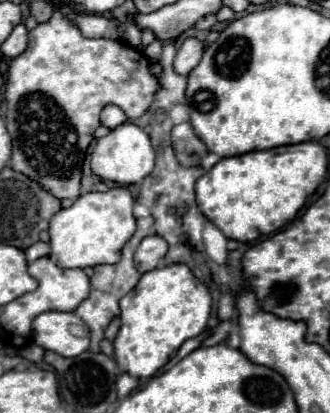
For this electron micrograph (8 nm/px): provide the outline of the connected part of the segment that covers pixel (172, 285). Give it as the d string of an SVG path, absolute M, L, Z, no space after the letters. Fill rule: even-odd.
M168 265L142 275L138 285L120 299L122 325L114 339L114 359L122 373L148 379L160 371L186 339L198 337L210 319L208 287L190 273L188 265Z

